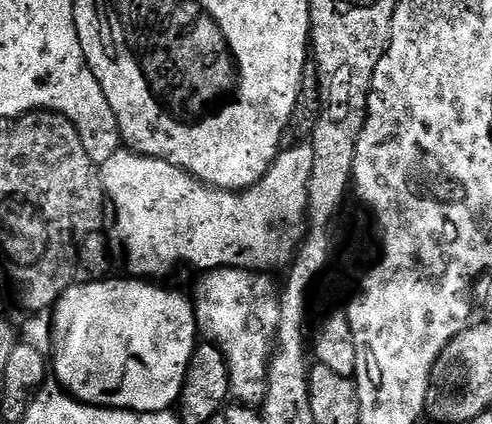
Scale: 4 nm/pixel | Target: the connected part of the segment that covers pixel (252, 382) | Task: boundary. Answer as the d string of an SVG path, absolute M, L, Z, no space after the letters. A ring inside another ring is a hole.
M225 267L202 273L193 295L194 314L197 320L198 333L214 346L218 346L224 354L228 370L230 371L230 395L240 405L256 405L266 395L266 378L268 365L273 355L275 337L279 317L275 312L274 305L265 301L271 290L249 290L246 283L249 278L255 278L258 271L239 269L237 267Z

